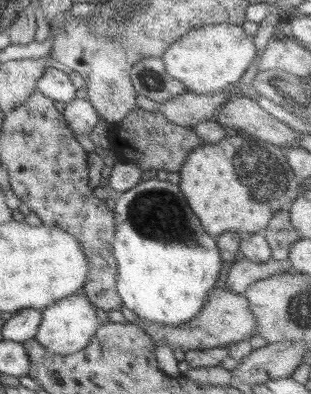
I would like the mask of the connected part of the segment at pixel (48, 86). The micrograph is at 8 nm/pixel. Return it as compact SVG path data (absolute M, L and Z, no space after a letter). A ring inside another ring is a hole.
M49 67L45 75L37 81L36 91L62 106L74 100L77 88L73 85L69 73Z

